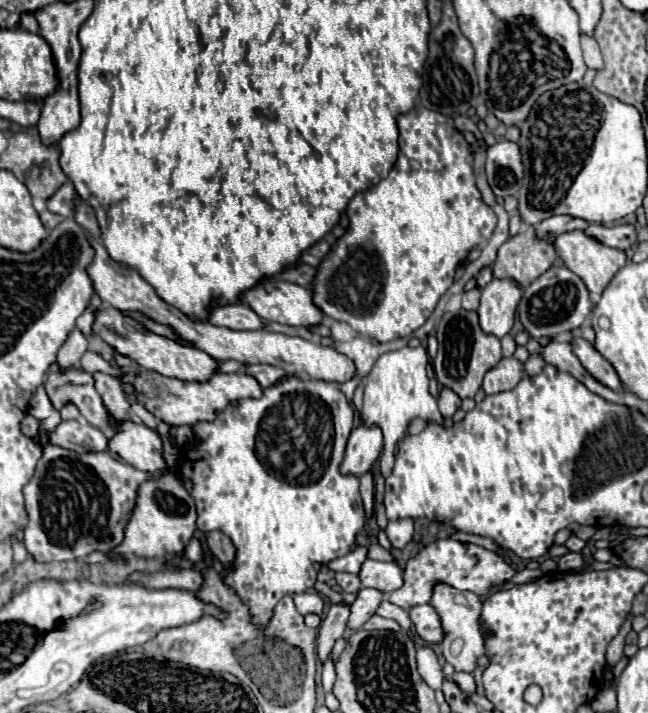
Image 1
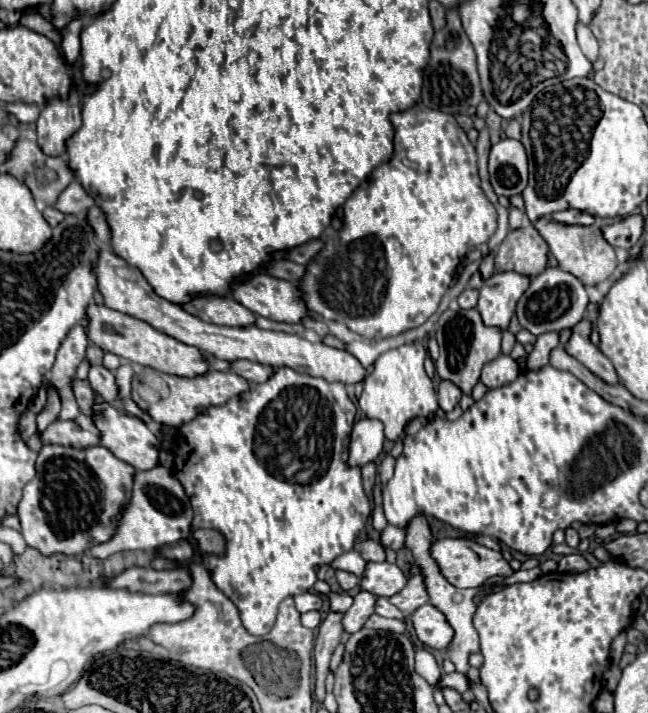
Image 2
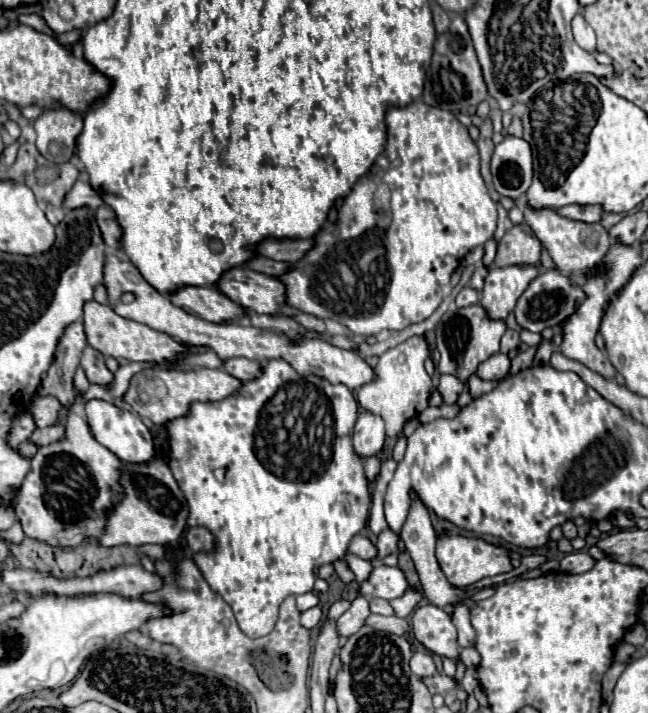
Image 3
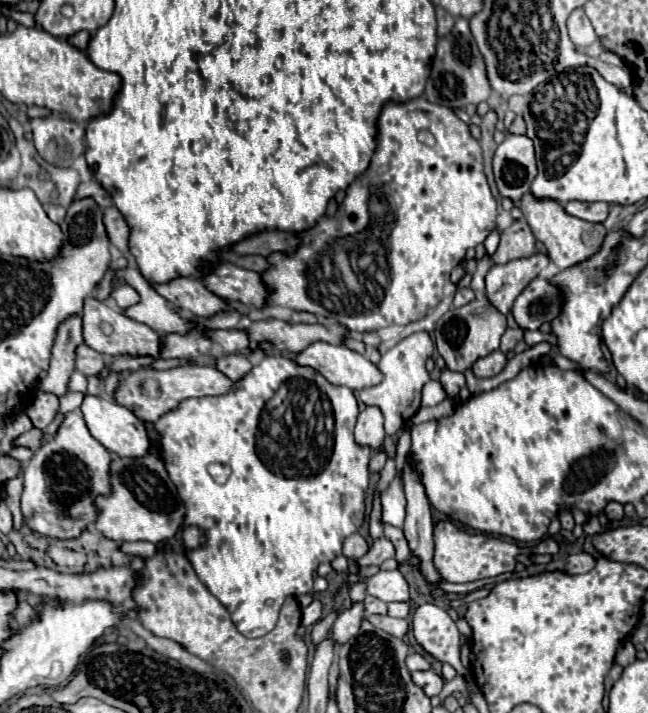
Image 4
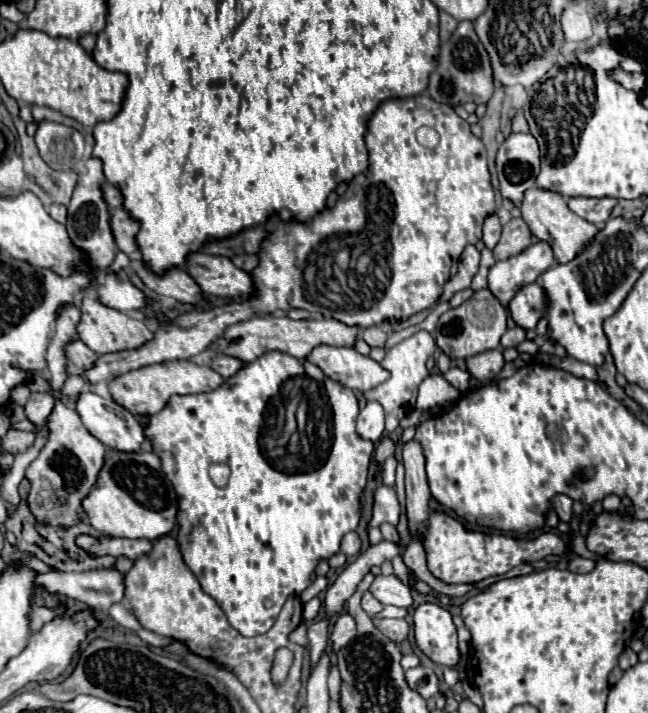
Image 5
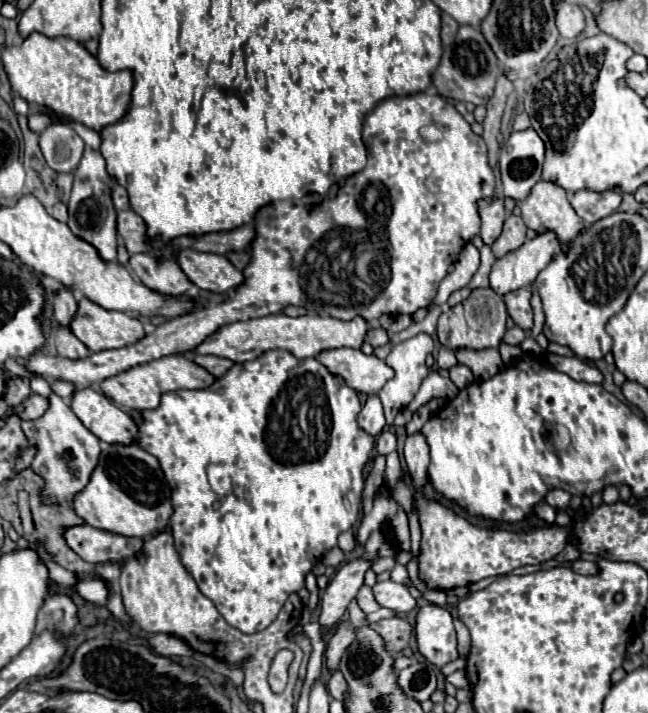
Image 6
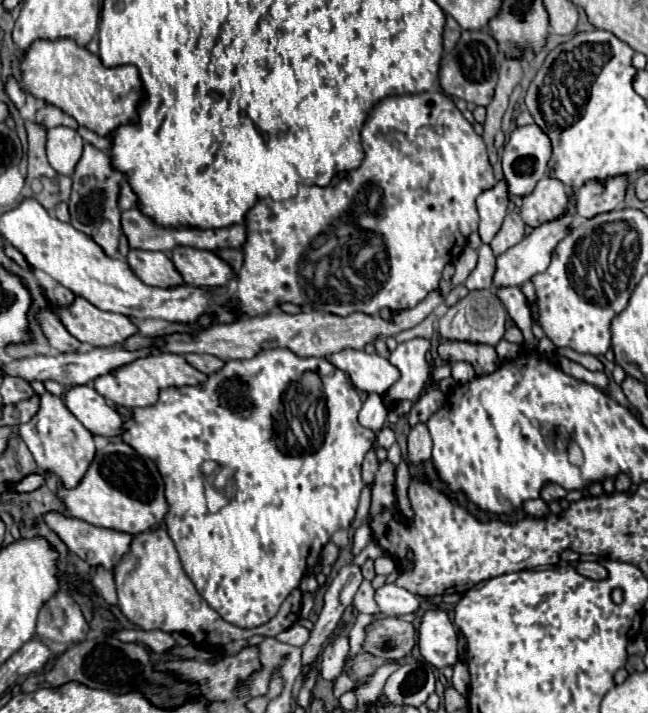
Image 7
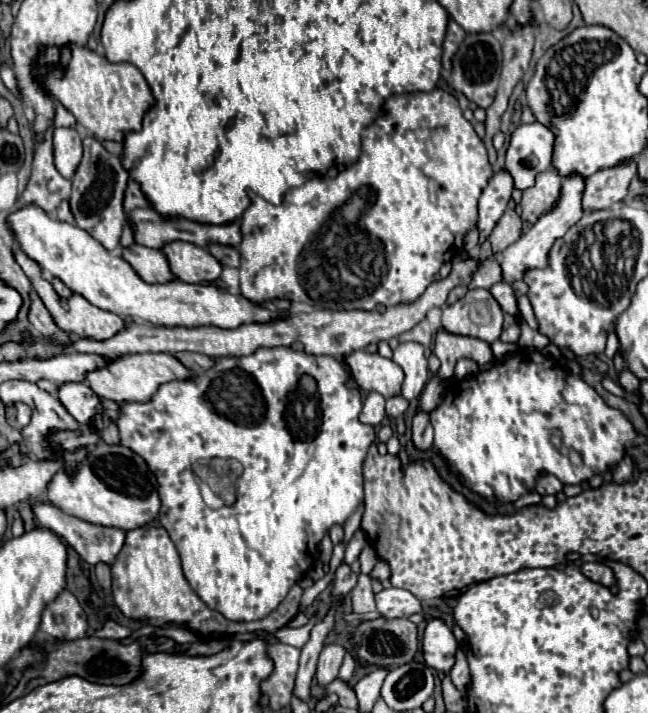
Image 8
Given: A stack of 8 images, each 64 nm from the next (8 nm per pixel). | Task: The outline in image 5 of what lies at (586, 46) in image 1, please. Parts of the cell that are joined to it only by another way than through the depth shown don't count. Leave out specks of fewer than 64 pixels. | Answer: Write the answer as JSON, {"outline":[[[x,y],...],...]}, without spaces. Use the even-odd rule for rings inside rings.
{"outline":[[[570,4],[562,12],[560,24],[562,24],[562,32],[564,32],[566,40],[582,42],[582,40],[592,36],[592,22],[590,22],[590,18],[586,14],[584,4]]]}

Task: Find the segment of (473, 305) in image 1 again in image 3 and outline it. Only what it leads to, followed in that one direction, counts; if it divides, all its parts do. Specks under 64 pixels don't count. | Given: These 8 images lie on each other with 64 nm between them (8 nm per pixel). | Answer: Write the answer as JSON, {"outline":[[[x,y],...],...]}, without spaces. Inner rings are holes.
{"outline":[[[464,286],[464,288],[460,290],[460,294],[456,296],[456,306],[458,306],[458,308],[472,306],[472,304],[476,304],[476,302],[478,302],[478,294],[476,294],[476,290],[470,288],[470,286]]]}

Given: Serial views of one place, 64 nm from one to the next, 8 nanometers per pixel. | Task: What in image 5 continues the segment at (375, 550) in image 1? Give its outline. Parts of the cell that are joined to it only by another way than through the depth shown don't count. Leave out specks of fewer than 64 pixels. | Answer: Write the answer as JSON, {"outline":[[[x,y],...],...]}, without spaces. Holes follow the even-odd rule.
{"outline":[[[356,532],[344,534],[342,544],[340,544],[340,550],[342,550],[346,556],[358,556],[358,554],[360,554],[360,538],[358,538],[358,534],[356,534]]]}

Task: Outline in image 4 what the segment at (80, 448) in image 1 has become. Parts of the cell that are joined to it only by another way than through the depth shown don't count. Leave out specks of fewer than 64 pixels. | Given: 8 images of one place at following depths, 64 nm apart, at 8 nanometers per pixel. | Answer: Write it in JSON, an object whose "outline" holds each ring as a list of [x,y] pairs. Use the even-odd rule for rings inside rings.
{"outline":[[[32,428],[24,434],[20,434],[12,446],[24,446],[24,448],[30,448],[30,450],[38,450],[42,446],[42,432],[38,428]]]}

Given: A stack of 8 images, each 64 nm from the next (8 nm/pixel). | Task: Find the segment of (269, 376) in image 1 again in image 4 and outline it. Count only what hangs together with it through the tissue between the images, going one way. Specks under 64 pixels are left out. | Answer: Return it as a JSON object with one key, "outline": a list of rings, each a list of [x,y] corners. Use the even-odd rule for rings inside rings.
{"outline":[[[222,356],[216,360],[216,368],[230,380],[240,380],[252,370],[252,362],[246,356]]]}

